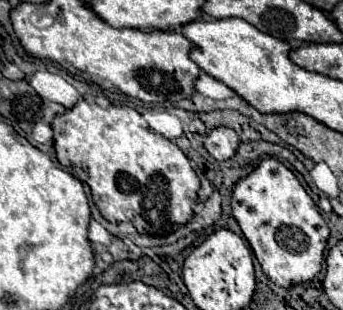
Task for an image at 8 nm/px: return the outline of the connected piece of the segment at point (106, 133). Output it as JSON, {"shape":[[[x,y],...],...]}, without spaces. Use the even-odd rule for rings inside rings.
{"shape":[[[81,99],[75,107],[55,117],[53,133],[59,163],[65,171],[91,187],[91,197],[107,221],[129,221],[137,233],[165,237],[193,219],[193,205],[197,203],[199,191],[197,173],[189,165],[185,153],[173,141],[151,131],[147,121],[135,109],[115,105],[103,109],[97,103],[87,103]]]}

